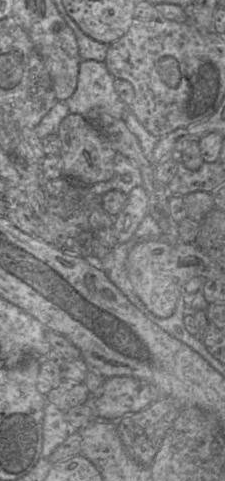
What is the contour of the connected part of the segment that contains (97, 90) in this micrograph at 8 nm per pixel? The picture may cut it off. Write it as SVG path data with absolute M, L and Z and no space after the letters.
M81 60L77 88L73 95L64 101L69 112L86 116L90 110L100 108L114 118L123 119L126 109L130 109L130 106L126 105L117 94L114 80L115 78L108 71L105 62Z

